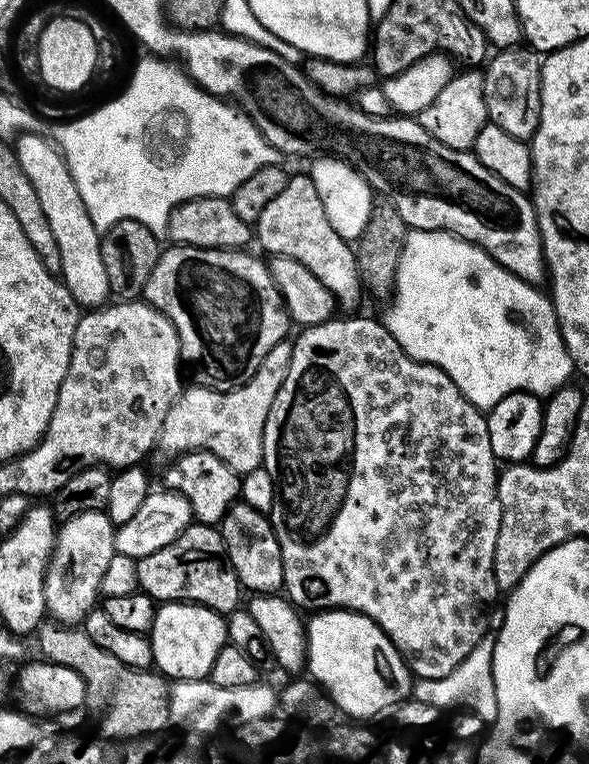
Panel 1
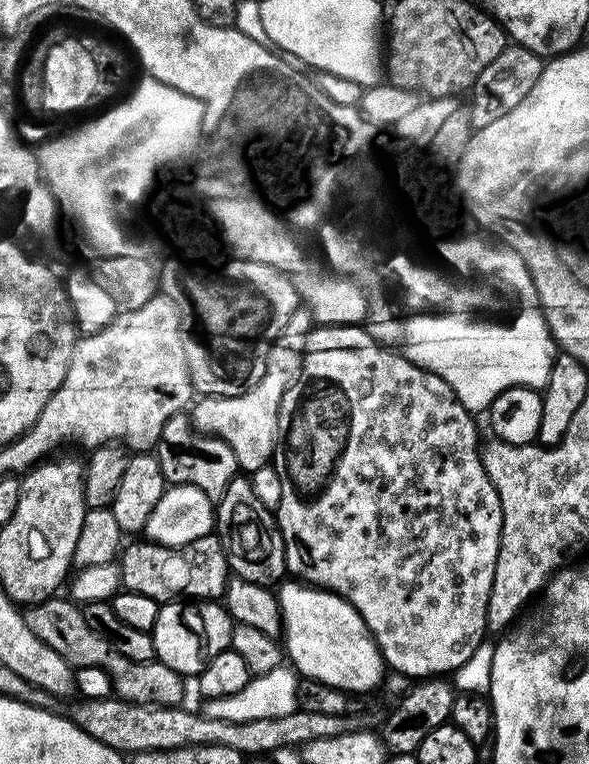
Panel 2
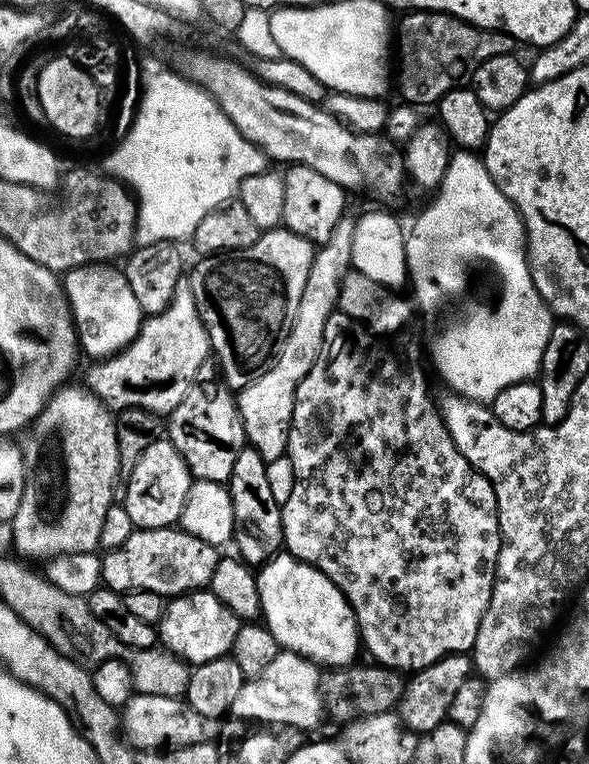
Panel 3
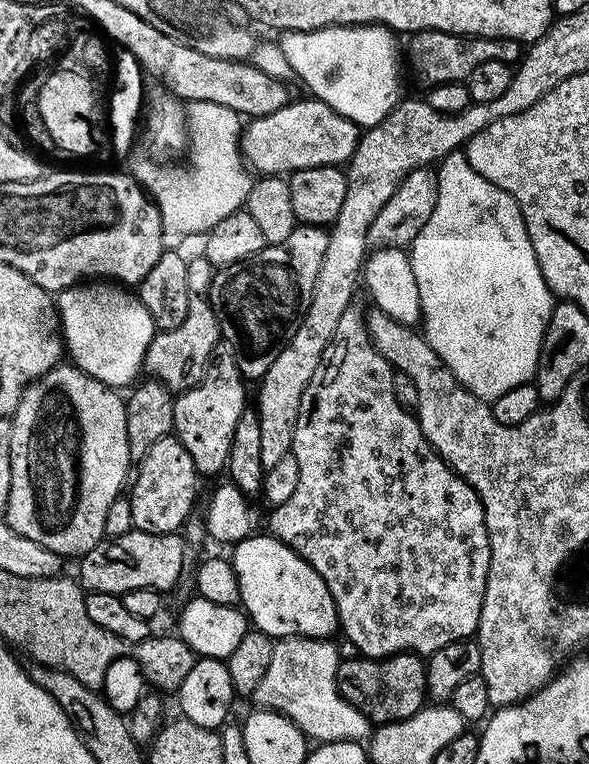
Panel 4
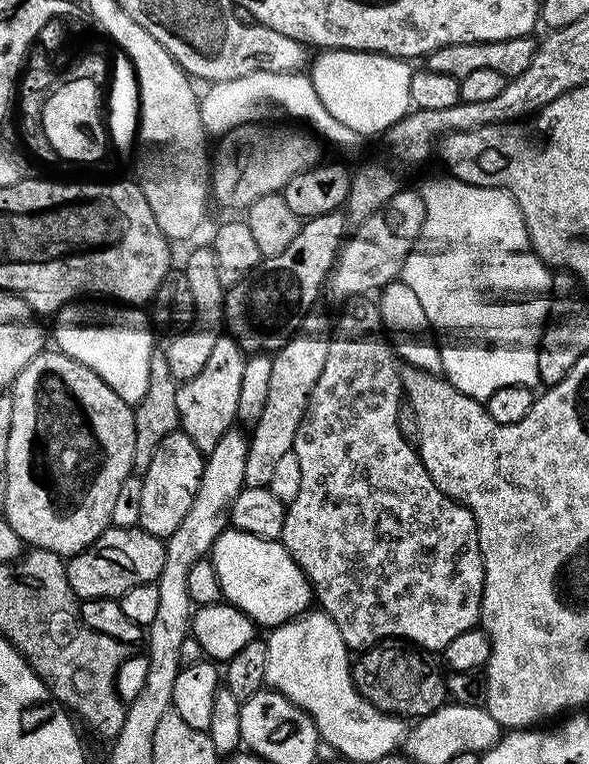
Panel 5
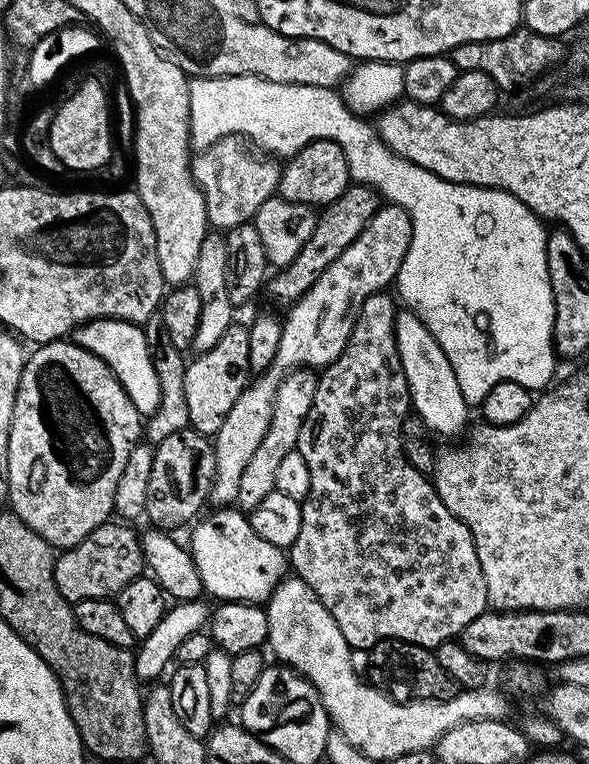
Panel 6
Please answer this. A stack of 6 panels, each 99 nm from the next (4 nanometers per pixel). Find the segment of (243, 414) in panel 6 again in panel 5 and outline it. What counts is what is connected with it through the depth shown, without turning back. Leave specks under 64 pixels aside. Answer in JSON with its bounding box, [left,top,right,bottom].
[158,426,248,600]

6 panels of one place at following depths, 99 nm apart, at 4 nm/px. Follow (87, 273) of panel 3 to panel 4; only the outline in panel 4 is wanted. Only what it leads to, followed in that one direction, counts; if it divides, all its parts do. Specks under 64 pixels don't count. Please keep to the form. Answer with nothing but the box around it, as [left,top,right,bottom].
[55,282,158,390]

